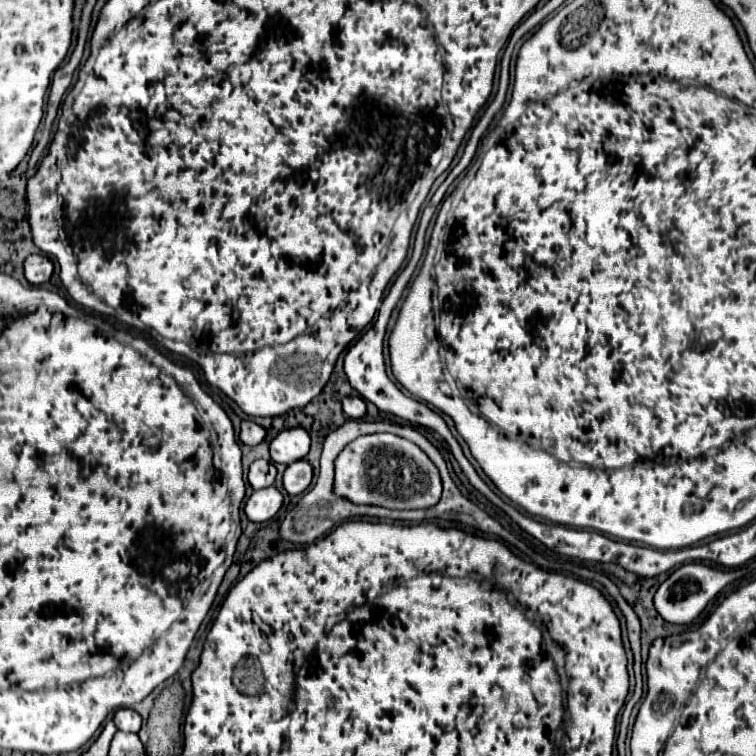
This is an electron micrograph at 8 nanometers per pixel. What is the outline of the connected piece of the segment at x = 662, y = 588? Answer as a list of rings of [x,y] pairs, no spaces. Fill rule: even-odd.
[[[687,563],[681,565],[677,571],[673,571],[657,589],[655,597],[653,597],[653,605],[657,609],[657,613],[675,625],[685,625],[691,623],[705,607],[707,603],[725,587],[733,581],[733,571],[721,571],[721,569],[713,569],[709,565],[703,563]]]

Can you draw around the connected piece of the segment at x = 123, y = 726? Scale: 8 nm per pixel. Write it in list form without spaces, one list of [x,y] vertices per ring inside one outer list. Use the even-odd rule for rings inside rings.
[[[119,709],[115,711],[115,717],[113,717],[113,723],[119,731],[125,731],[125,733],[139,733],[141,729],[141,715],[133,709]]]

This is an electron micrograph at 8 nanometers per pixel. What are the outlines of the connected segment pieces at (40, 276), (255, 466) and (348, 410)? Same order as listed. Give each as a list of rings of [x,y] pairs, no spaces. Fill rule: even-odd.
[[[29,255],[25,259],[25,279],[31,285],[41,285],[45,281],[49,281],[53,273],[53,263],[49,257],[45,255]]]
[[[265,459],[253,461],[251,467],[249,467],[247,479],[249,479],[253,489],[263,489],[267,485],[273,485],[273,481],[275,481],[275,465],[265,461]]]
[[[349,395],[343,399],[343,411],[349,419],[361,419],[365,415],[365,401],[357,395]]]

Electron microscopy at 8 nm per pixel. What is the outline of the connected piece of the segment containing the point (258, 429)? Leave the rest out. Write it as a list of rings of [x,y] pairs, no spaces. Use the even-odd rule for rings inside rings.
[[[241,421],[241,433],[239,439],[245,445],[259,445],[265,439],[265,429],[253,421]]]

